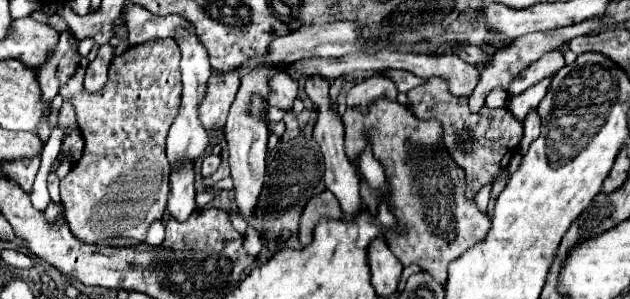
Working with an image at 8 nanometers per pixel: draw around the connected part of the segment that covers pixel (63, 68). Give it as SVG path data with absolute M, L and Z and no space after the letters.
M62 33L52 53L52 59L48 59L48 63L36 65L36 77L40 83L44 103L50 103L58 95L60 85L64 85L74 75L76 67L82 61L72 37L72 33Z

